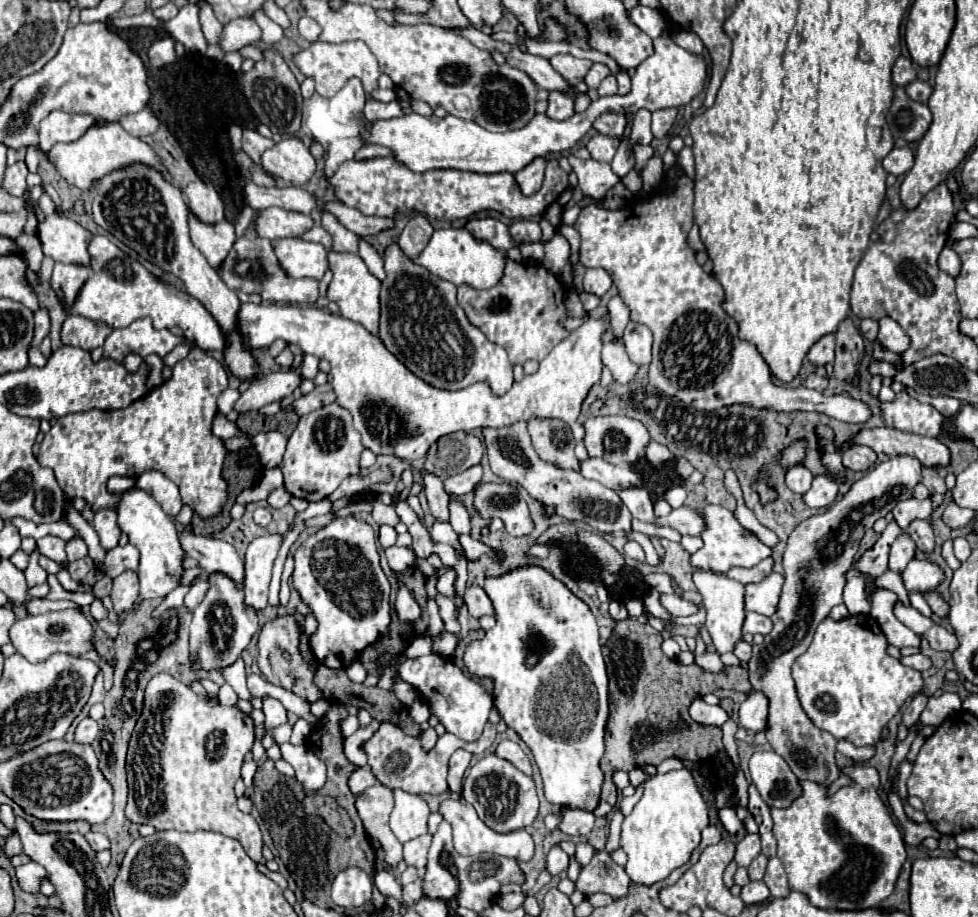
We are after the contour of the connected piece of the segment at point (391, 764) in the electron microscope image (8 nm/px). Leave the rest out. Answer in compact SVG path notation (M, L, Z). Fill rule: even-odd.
M385 721L385 723L379 725L379 729L373 733L373 737L363 745L363 751L367 755L367 765L371 767L373 775L385 787L389 787L389 789L397 789L399 787L399 789L403 789L407 793L417 793L417 795L421 795L421 793L439 795L439 793L445 793L447 791L447 774L451 753L457 747L463 747L463 749L471 751L473 755L479 755L487 747L491 747L493 741L495 741L495 725L493 723L487 723L479 741L467 743L467 741L463 741L463 739L451 735L451 733L445 733L437 741L435 749L423 751L417 737L409 737L409 735L403 733L401 727L397 727L391 721Z

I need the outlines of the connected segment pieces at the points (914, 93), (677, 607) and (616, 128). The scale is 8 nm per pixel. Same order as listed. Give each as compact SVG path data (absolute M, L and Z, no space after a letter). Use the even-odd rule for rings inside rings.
M919 79L913 81L913 83L909 83L909 85L905 87L905 91L907 91L907 95L909 95L913 101L919 101L919 103L927 103L929 97L931 97L931 93L933 93L931 85L925 83L925 81L919 81Z
M671 593L671 595L661 595L661 601L665 605L665 609L671 613L671 615L679 615L679 617L687 617L687 615L695 615L699 611L699 605L691 603L691 601L685 601L681 599L679 595Z
M603 113L595 119L593 129L603 133L603 135L621 137L623 129L625 129L625 115L621 115L621 113Z

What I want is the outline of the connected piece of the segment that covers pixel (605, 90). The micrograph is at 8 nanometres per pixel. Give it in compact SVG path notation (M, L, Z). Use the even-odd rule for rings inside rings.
M607 75L601 81L597 91L599 91L599 95L615 95L617 93L617 79L615 79L615 75Z

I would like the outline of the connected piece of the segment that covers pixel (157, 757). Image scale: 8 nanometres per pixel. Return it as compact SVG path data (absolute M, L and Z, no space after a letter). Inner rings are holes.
M169 673L155 675L145 691L145 711L139 717L133 737L129 741L129 753L127 753L129 801L125 807L125 817L131 823L153 825L157 831L203 829L203 831L223 833L227 837L237 839L245 847L247 855L259 863L263 859L261 829L251 815L239 811L237 795L233 791L233 785L239 779L243 757L247 751L251 751L253 741L255 741L253 719L249 715L241 713L237 707L225 707L225 705L211 707L205 701L205 697L193 693L187 685L183 685Z

